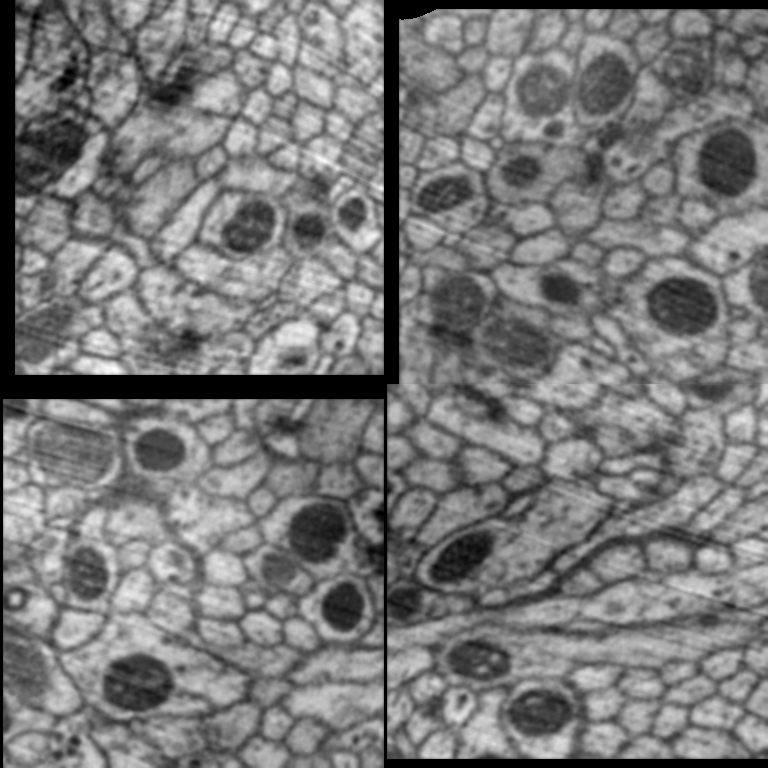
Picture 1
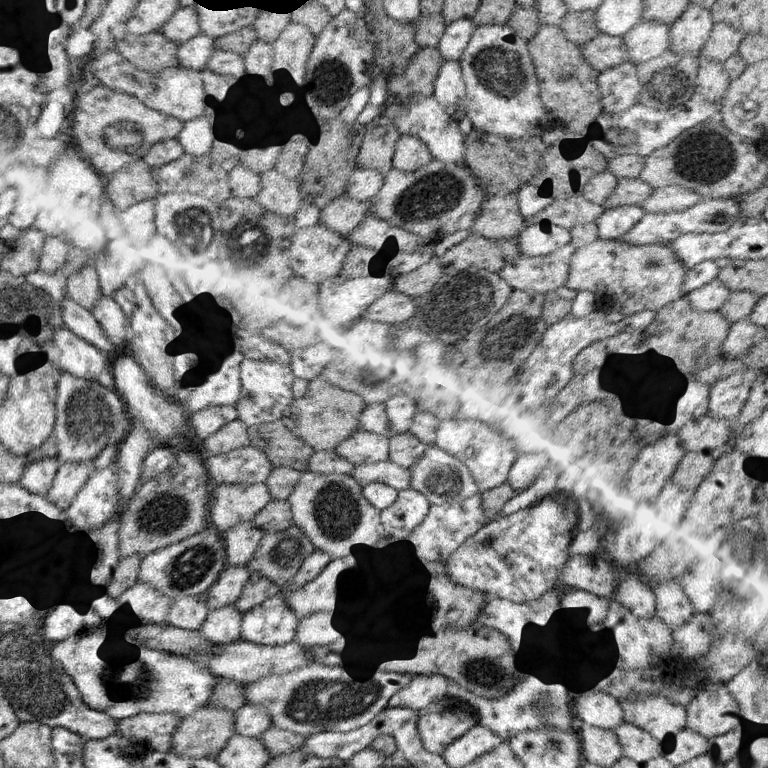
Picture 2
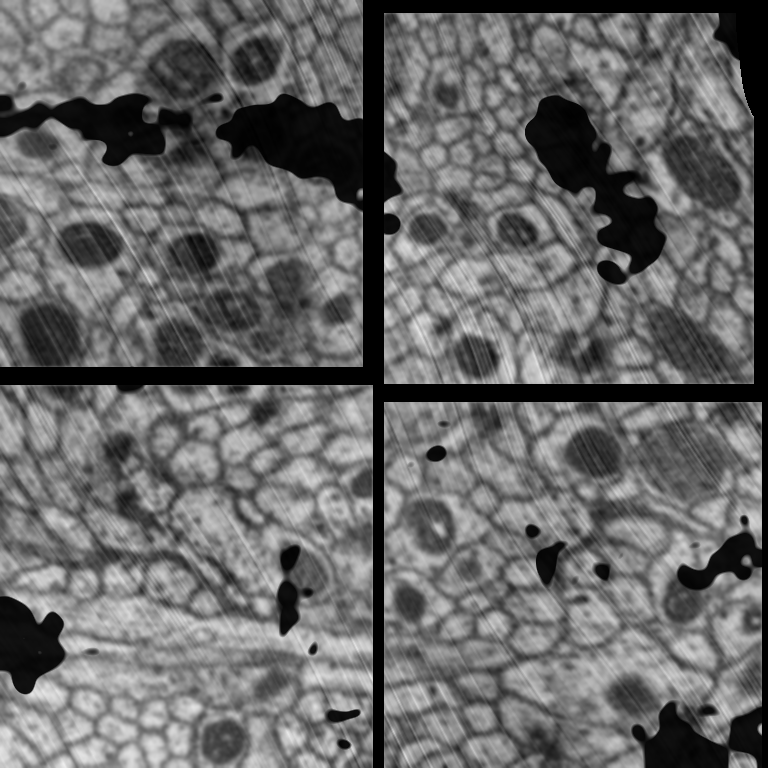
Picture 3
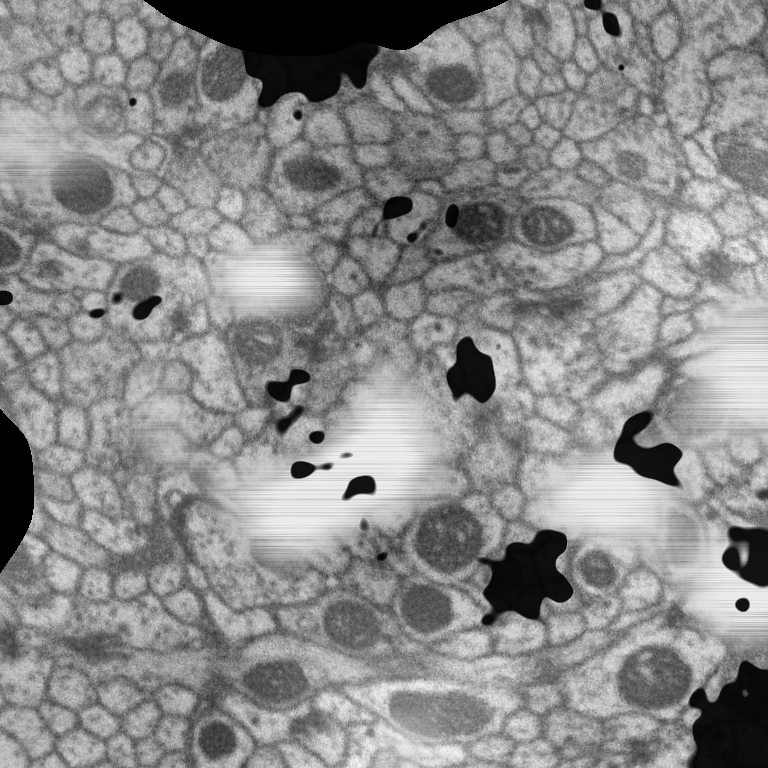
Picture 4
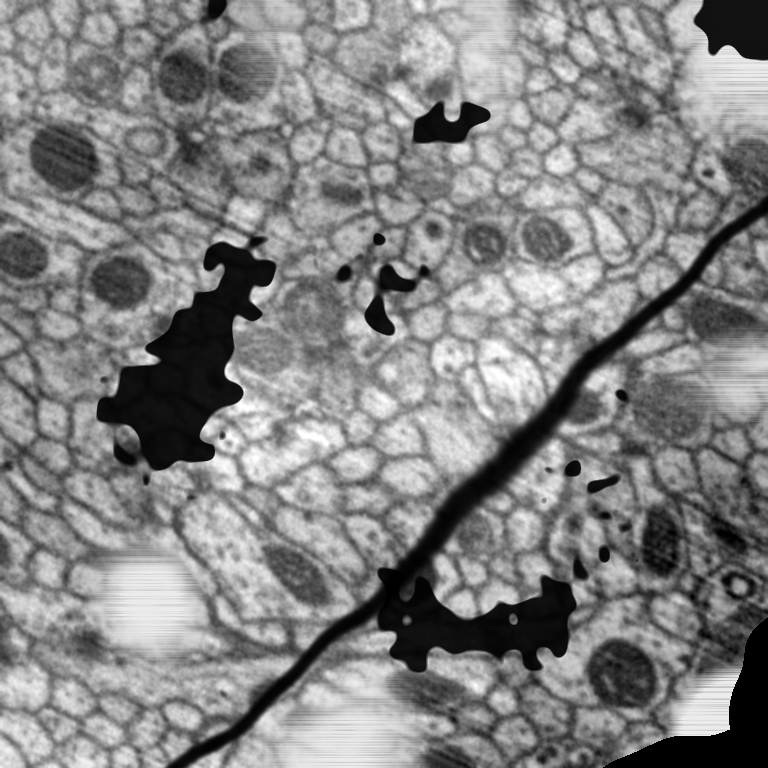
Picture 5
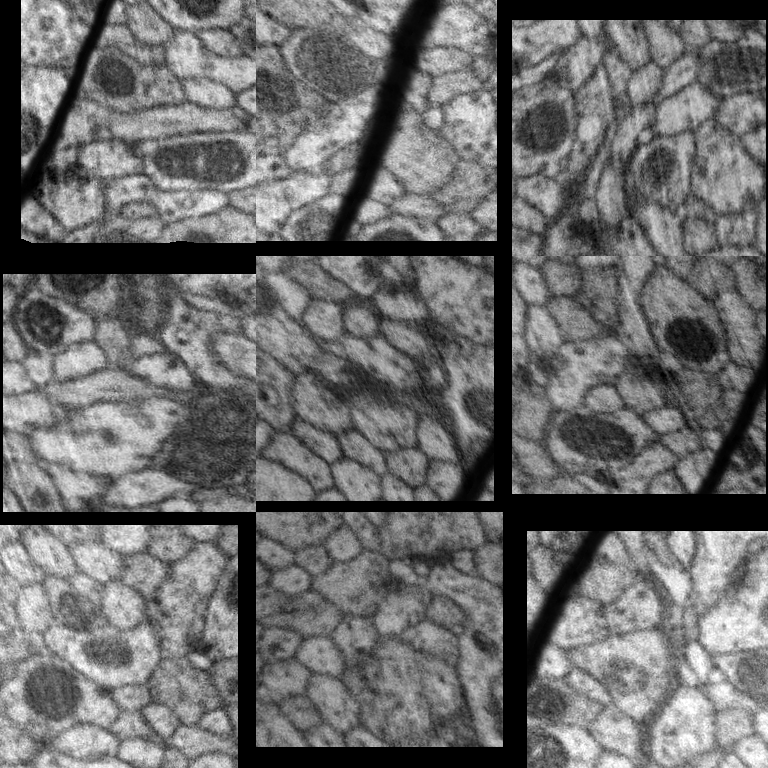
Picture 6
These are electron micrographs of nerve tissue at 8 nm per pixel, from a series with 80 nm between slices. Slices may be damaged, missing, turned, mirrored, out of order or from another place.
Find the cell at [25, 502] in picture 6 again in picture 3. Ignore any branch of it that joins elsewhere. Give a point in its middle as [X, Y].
[534, 729]

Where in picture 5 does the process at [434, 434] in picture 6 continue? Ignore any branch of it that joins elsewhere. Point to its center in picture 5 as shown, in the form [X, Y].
[181, 717]

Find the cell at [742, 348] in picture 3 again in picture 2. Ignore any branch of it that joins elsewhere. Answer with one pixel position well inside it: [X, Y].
[22, 256]

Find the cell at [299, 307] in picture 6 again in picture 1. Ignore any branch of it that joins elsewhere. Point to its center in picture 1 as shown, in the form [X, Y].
[751, 551]

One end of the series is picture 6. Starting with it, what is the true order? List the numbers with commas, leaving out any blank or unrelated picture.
6, 2, 4, 5, 1, 3

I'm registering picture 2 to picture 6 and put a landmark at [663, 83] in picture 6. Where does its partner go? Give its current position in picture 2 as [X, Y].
[86, 320]

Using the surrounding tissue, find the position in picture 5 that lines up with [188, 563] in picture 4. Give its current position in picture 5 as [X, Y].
[193, 567]

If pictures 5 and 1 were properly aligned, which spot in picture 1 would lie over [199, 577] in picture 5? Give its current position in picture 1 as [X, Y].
[580, 556]

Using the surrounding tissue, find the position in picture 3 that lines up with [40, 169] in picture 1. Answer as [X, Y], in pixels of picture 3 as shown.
[705, 184]

